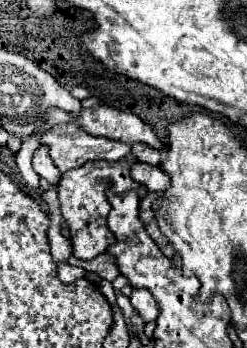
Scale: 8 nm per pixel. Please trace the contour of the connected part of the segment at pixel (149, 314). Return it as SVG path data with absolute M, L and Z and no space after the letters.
M133 291L129 301L131 301L135 313L139 313L145 323L151 323L151 321L157 319L159 309L157 309L155 299L153 299L153 295L149 291Z

